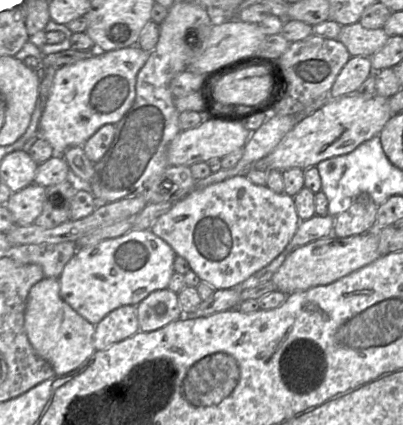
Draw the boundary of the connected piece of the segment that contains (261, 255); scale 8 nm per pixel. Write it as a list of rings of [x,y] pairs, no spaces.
[[[234,176],[200,189],[192,190],[161,215],[150,230],[168,243],[175,254],[185,258],[202,281],[215,290],[237,287],[251,275],[279,256],[294,237],[301,220],[294,197],[277,194],[267,186],[252,183],[246,176]]]

